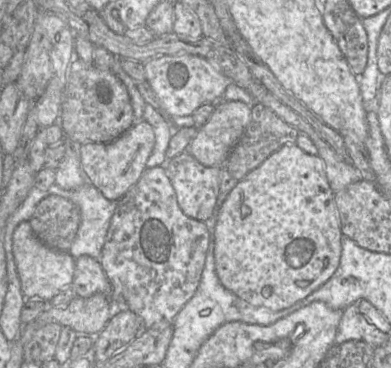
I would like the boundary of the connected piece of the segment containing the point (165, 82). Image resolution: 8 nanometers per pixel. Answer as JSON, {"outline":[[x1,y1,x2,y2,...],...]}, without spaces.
{"outline":[[163,56,144,63,146,81,156,94,162,112,183,127,184,120,191,120,192,114,203,104,211,104,223,99,225,90,232,80,205,59,193,56]]}

